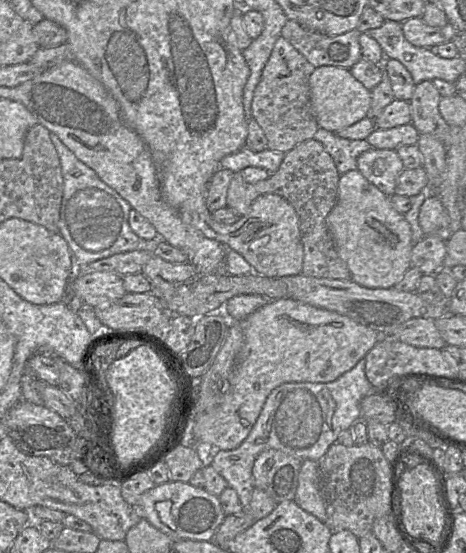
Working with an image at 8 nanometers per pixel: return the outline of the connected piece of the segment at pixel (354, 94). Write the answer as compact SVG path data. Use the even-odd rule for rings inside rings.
M317 67L309 78L309 88L312 113L320 128L336 133L370 115L371 91L355 79L349 69Z

